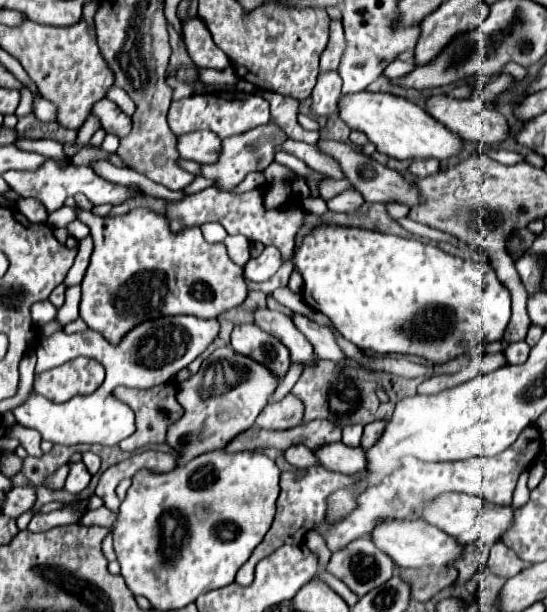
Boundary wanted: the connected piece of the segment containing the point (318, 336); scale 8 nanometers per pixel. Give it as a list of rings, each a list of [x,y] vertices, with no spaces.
[[[291,314],[291,320],[297,326],[297,330],[301,330],[301,334],[305,334],[305,338],[311,342],[311,346],[315,350],[315,356],[329,358],[329,360],[345,358],[343,352],[341,352],[341,348],[337,346],[335,338],[333,338],[333,334],[329,332],[329,328],[319,326],[317,322],[309,320],[303,314]]]

